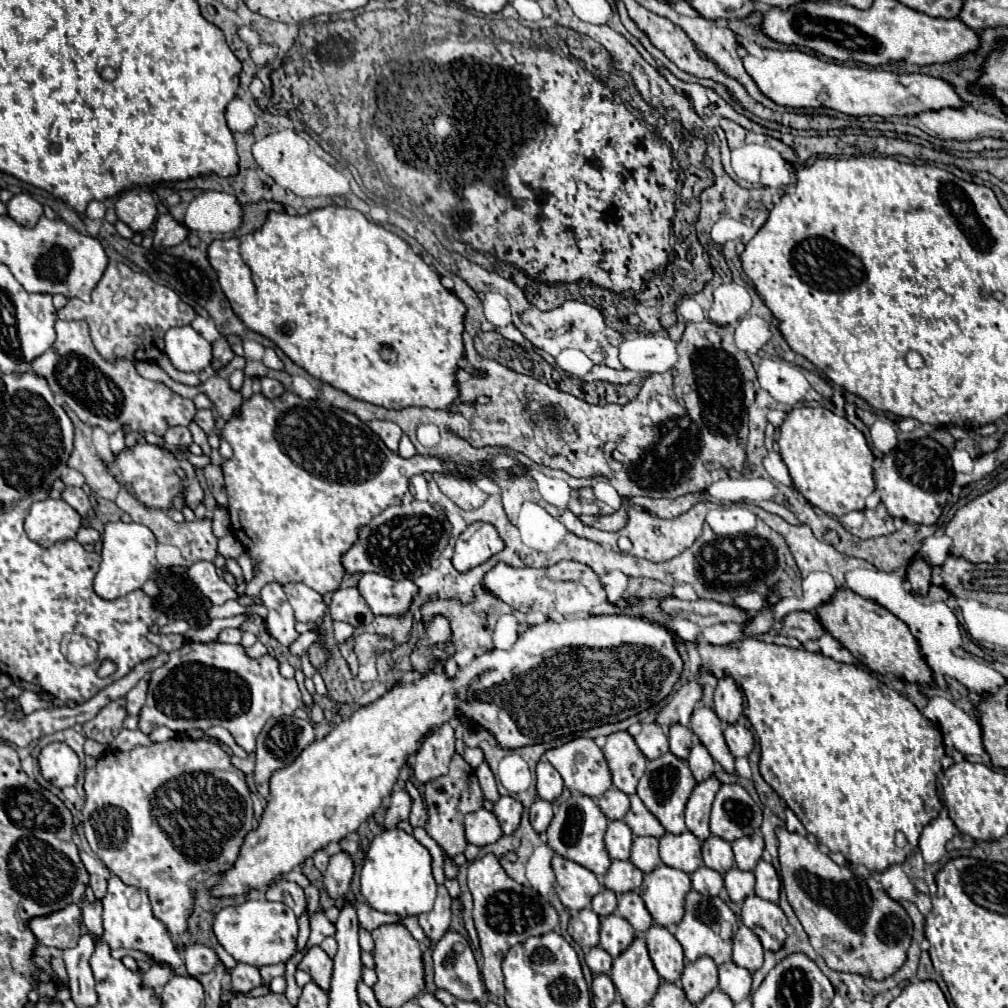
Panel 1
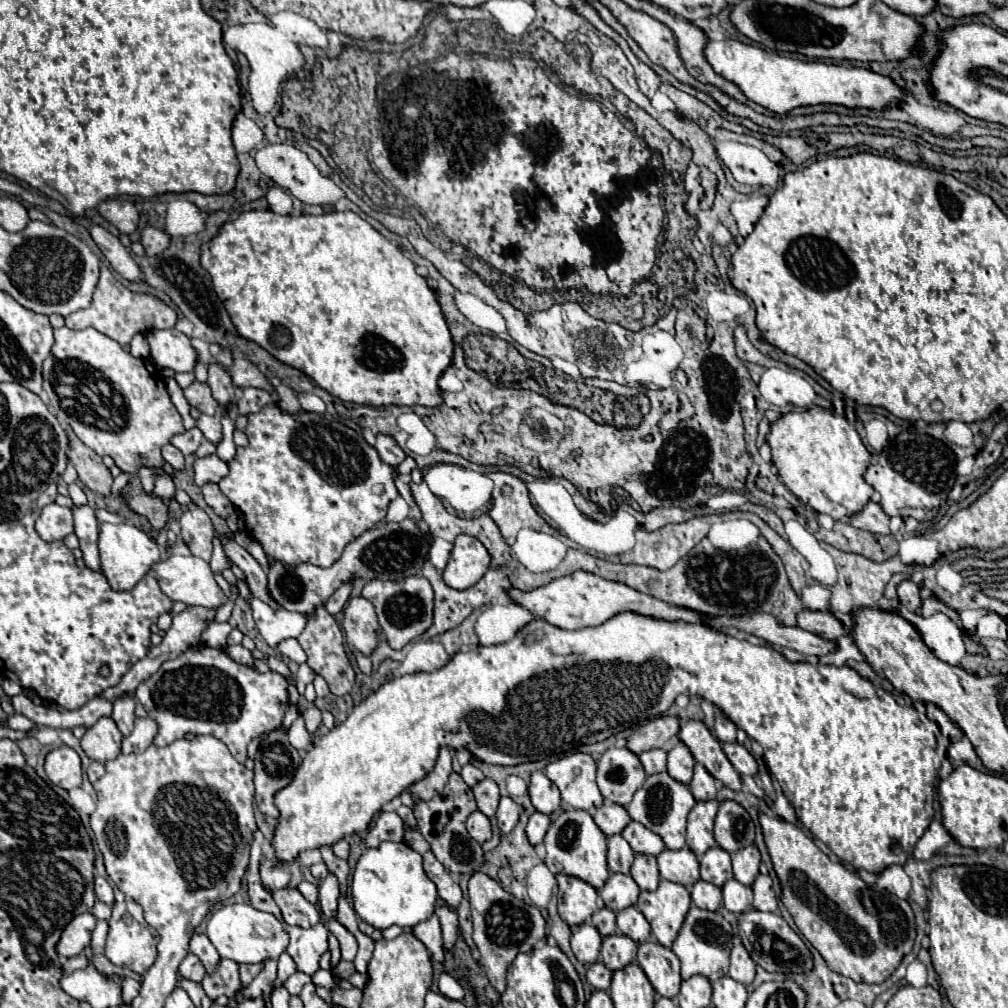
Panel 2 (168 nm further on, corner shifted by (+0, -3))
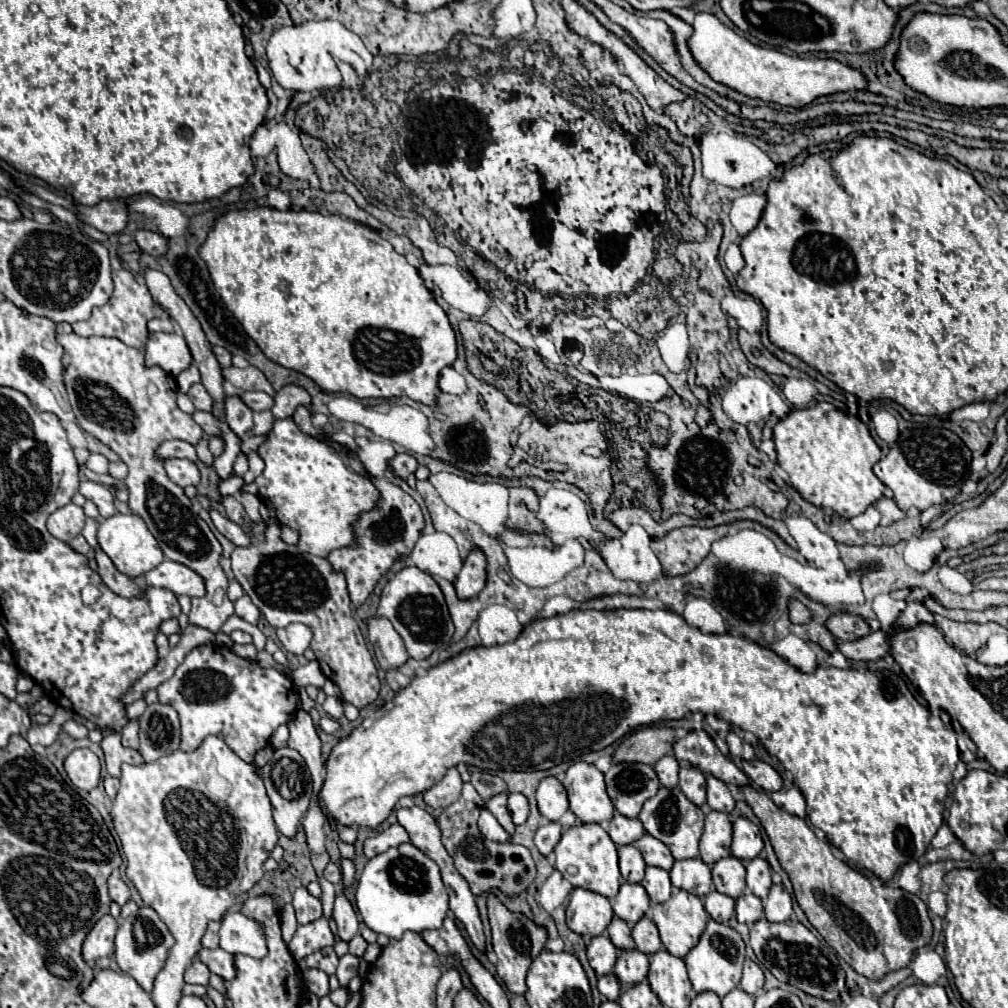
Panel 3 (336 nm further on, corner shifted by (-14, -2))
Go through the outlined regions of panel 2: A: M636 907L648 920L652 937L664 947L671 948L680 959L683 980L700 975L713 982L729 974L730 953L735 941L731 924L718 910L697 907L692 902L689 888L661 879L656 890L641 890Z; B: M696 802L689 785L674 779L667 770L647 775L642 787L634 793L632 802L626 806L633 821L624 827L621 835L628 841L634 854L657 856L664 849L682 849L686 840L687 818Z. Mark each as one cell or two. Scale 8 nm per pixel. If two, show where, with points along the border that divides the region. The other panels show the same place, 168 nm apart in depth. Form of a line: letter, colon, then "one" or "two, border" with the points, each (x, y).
A: two, border (691, 901), (683, 923), (671, 942), (671, 948)
B: two, border (633, 821), (638, 820), (655, 832), (667, 848)

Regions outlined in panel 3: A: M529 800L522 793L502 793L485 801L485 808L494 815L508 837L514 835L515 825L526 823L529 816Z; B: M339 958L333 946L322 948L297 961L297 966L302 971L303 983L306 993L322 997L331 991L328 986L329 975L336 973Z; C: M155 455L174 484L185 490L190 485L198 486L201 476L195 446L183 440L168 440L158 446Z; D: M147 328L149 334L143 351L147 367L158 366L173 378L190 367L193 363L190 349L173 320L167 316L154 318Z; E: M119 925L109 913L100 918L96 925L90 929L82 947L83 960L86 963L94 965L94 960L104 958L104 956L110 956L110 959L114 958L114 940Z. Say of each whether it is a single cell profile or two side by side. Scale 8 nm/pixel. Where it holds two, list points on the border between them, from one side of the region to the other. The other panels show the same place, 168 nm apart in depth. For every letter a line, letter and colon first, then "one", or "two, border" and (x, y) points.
A: two, border (507, 793), (506, 807), (511, 820), (515, 824)
B: two, border (302, 971), (308, 967), (317, 967), (328, 975)
C: two, border (163, 463), (171, 457), (189, 459), (197, 463)
D: two, border (176, 331), (172, 333), (166, 331), (149, 332)
E: one

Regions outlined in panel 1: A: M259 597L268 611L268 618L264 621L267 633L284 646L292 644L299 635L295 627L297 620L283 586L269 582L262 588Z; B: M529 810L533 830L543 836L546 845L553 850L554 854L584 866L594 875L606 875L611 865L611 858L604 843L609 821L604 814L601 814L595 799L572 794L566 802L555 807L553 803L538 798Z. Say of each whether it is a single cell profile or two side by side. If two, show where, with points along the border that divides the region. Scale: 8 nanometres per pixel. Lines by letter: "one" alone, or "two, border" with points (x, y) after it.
A: one
B: two, border (556, 807), (549, 822), (543, 836)

